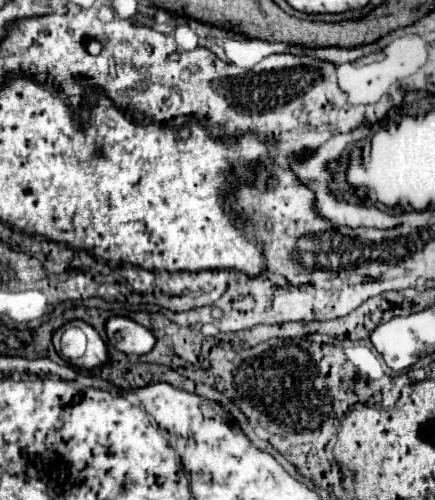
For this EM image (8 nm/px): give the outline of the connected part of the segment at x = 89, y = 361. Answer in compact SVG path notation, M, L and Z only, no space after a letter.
M73 320L73 324L65 324L65 328L69 326L77 326L85 332L87 336L87 352L77 358L77 360L71 360L73 366L81 368L81 370L95 370L99 366L105 366L111 362L111 356L109 356L109 350L105 346L105 342L101 340L101 336L95 332L95 328L91 328L89 324L81 322L81 320Z

